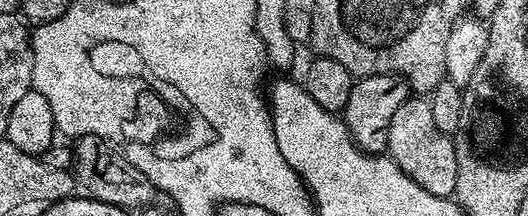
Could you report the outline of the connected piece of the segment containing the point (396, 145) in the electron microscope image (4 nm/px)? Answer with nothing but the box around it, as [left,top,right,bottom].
[386,97,458,198]

